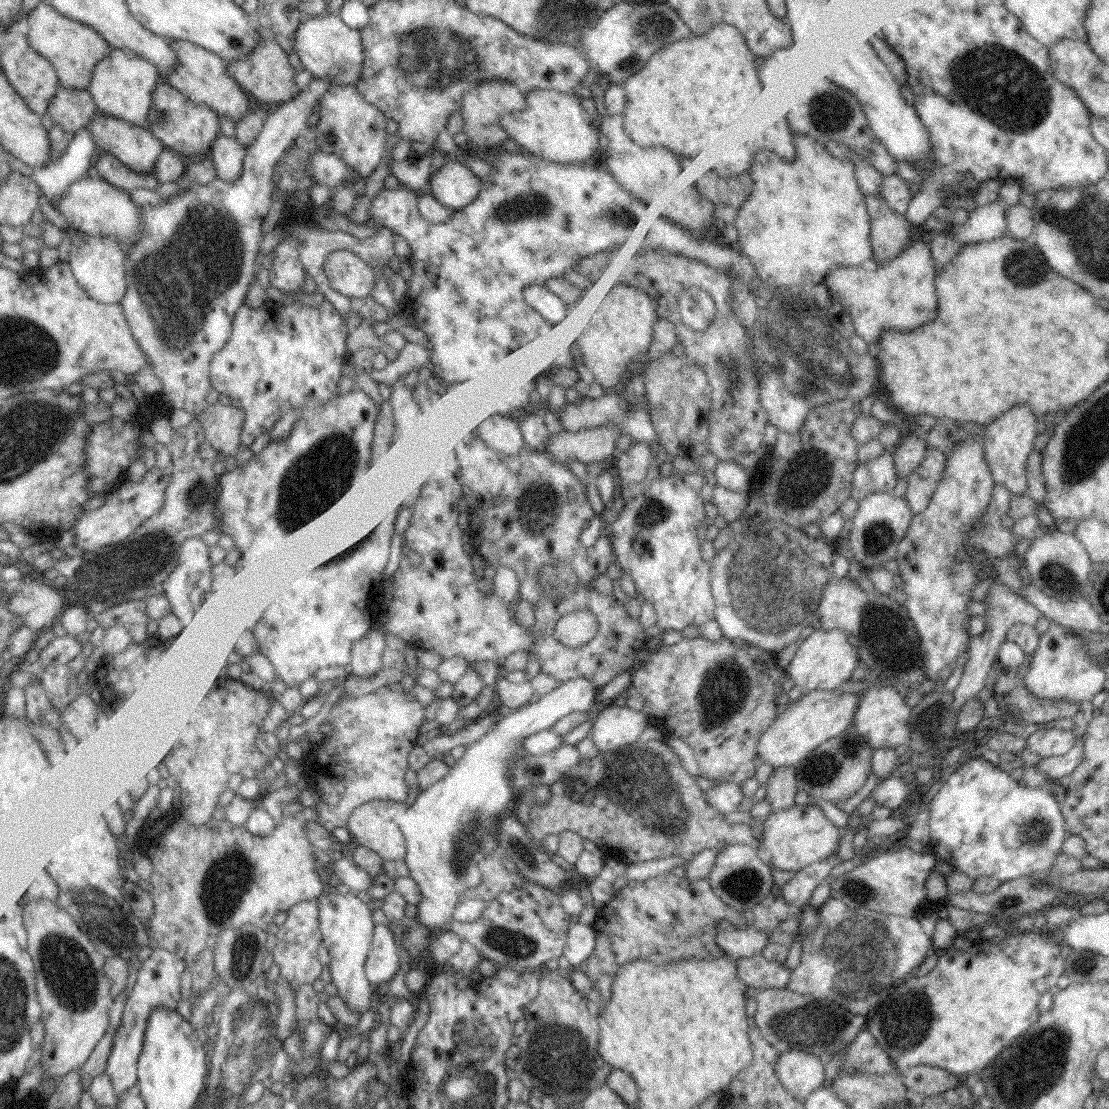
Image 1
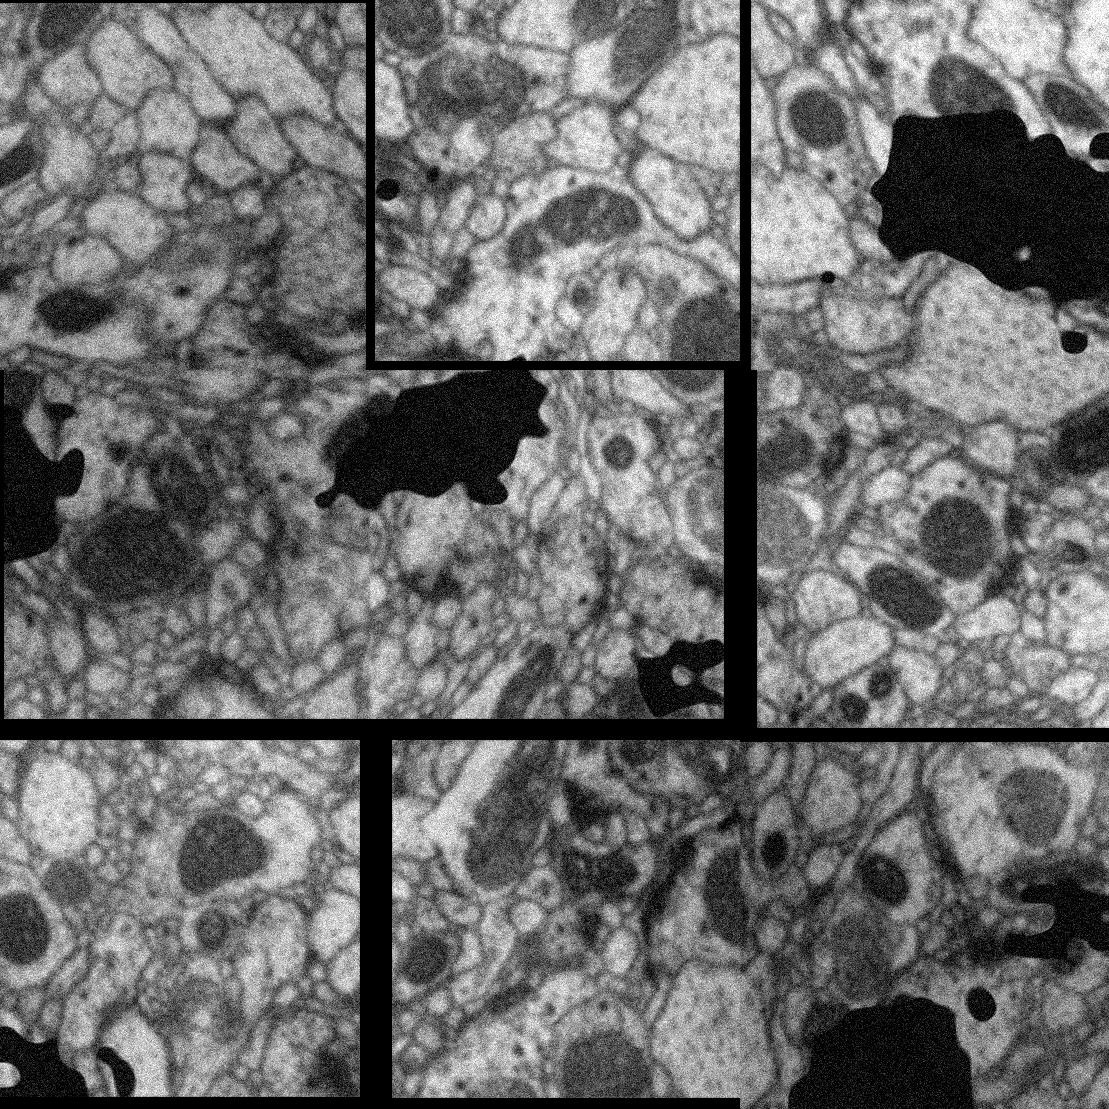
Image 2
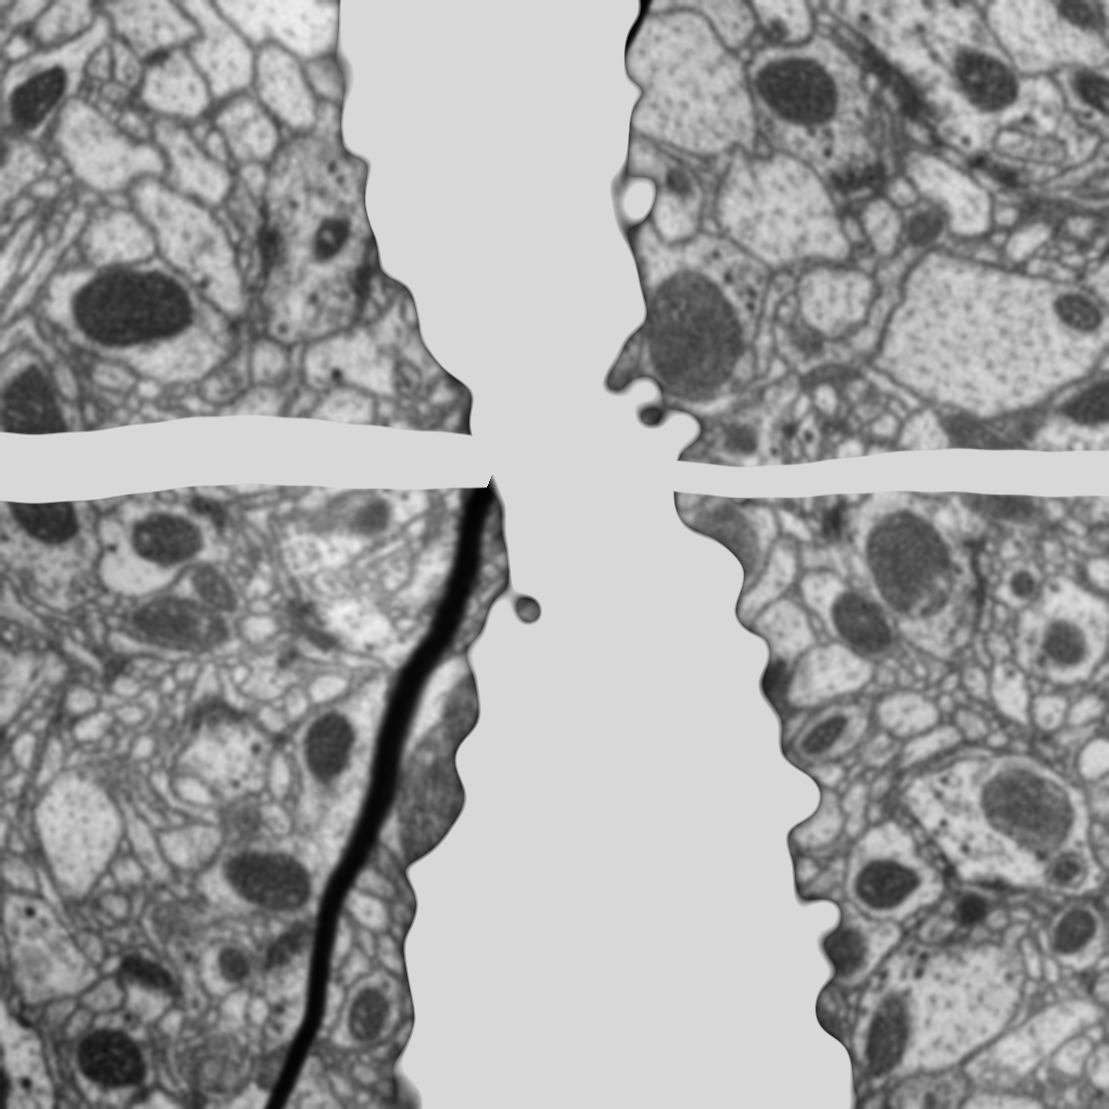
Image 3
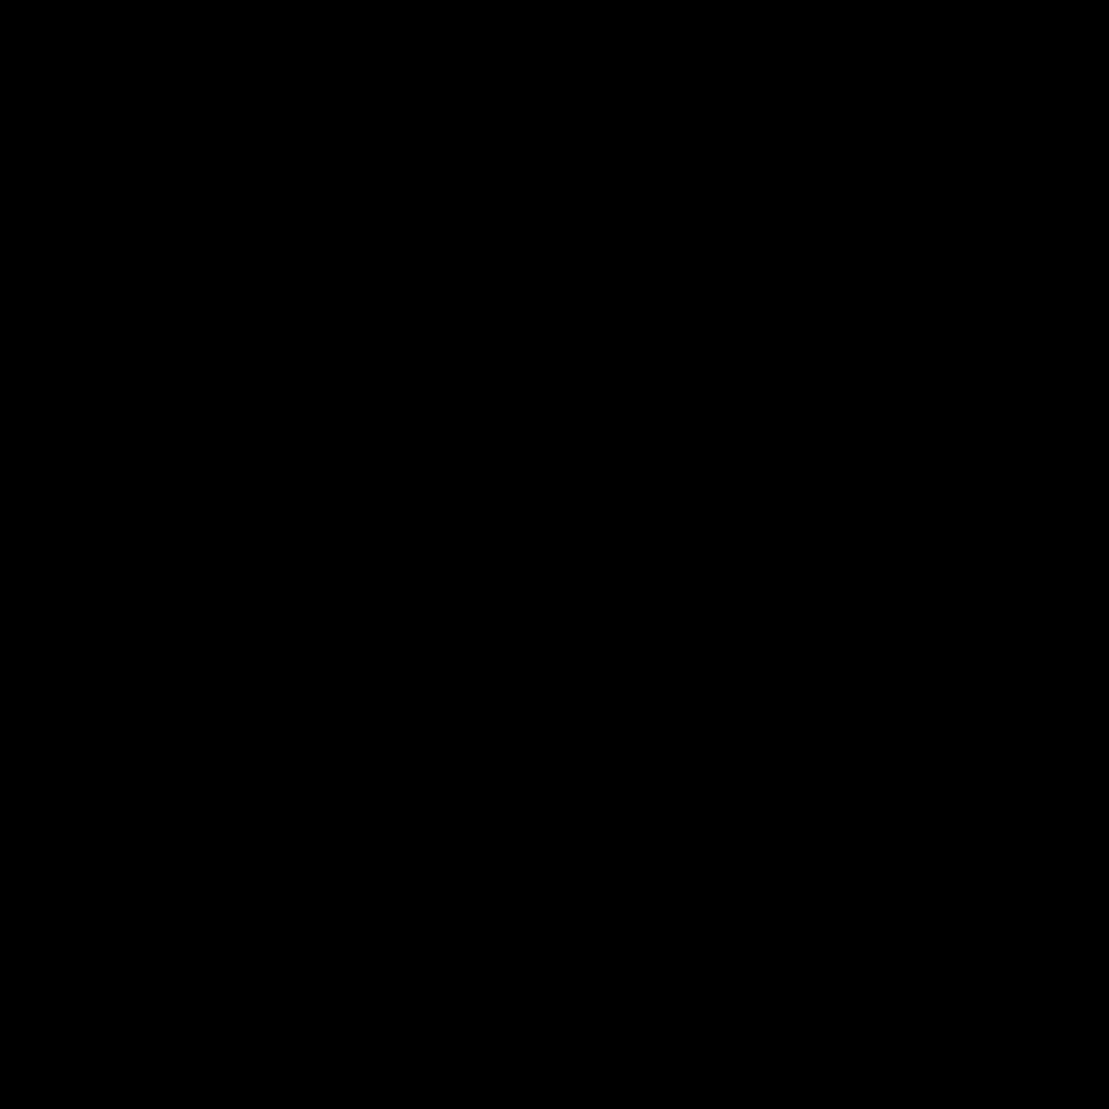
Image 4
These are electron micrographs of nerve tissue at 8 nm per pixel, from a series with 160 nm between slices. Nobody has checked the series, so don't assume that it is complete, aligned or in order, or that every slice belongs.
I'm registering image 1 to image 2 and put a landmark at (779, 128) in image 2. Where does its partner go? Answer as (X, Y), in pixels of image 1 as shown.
(798, 127)

